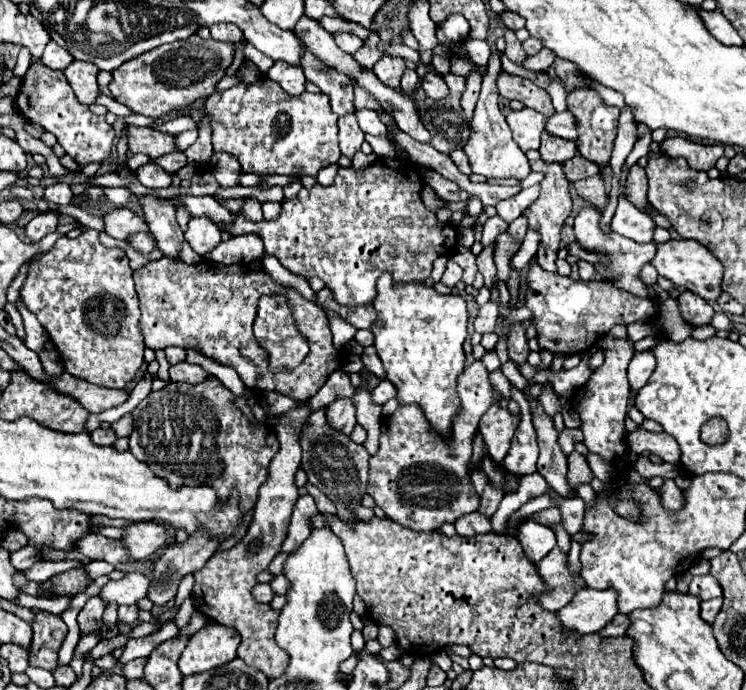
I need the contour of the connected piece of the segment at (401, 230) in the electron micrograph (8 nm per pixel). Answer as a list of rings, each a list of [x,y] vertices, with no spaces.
[[[377,158],[365,170],[339,168],[335,182],[331,186],[315,184],[313,188],[301,188],[295,198],[285,198],[281,204],[281,214],[275,220],[251,222],[237,212],[237,218],[225,230],[231,236],[257,234],[263,240],[265,252],[273,254],[289,272],[313,278],[319,276],[325,286],[333,290],[333,296],[343,306],[367,306],[375,298],[375,280],[383,272],[391,272],[397,282],[425,280],[431,276],[433,262],[439,256],[447,256],[457,246],[457,226],[451,224],[451,248],[449,248],[449,228],[435,218],[421,200],[423,178],[421,170],[409,158]]]

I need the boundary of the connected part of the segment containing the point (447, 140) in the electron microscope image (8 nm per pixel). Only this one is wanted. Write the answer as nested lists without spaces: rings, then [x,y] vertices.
[[[445,74],[445,84],[449,88],[449,96],[443,100],[431,100],[415,102],[417,112],[425,128],[433,134],[431,146],[443,154],[449,154],[455,146],[455,140],[467,140],[469,138],[469,126],[467,118],[461,108],[461,96],[465,90],[465,78],[455,74]]]

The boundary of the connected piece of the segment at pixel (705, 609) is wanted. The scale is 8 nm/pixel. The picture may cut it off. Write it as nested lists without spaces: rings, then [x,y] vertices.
[[[713,598],[709,602],[701,602],[701,618],[707,622],[707,624],[713,624],[717,612],[721,610],[721,604],[723,604],[723,598]]]

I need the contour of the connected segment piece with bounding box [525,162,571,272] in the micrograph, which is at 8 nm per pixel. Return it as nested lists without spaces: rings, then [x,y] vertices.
[[[533,162],[533,170],[543,172],[543,182],[541,182],[541,194],[539,198],[525,210],[527,218],[529,218],[529,226],[539,230],[543,240],[537,252],[537,262],[543,270],[547,272],[557,272],[555,260],[557,260],[557,250],[559,250],[559,232],[563,228],[565,218],[571,214],[571,196],[569,196],[569,182],[563,176],[561,164],[543,164],[543,162]]]

